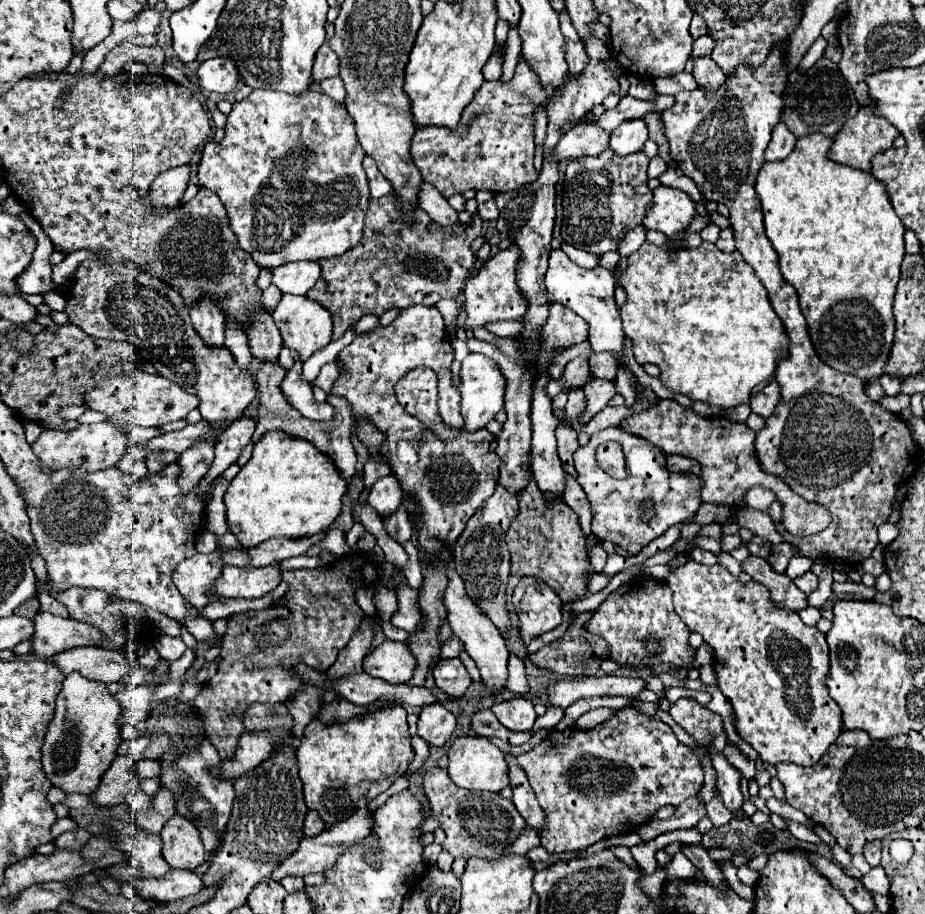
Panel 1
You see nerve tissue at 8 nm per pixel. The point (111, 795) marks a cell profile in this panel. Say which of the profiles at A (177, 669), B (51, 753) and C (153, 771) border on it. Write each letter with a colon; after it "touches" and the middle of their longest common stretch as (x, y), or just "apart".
A: apart
B: touches (103, 774)
C: touches (136, 769)

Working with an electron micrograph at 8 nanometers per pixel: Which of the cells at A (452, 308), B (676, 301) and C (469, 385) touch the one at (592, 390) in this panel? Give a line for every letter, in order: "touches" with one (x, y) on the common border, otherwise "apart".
A: apart
B: apart
C: apart

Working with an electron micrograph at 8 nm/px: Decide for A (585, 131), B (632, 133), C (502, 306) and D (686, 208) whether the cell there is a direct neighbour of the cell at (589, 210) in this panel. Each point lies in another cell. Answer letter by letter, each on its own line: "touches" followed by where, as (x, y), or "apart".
A: touches (591, 155)
B: touches (623, 156)
C: apart
D: touches (648, 207)

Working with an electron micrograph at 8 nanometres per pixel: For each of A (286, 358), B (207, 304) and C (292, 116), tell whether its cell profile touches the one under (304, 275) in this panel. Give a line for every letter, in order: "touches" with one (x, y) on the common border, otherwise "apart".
A: apart
B: apart
C: touches (295, 261)

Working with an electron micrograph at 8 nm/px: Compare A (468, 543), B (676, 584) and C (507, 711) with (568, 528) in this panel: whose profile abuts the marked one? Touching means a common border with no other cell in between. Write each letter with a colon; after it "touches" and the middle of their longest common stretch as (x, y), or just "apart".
A: touches (505, 534)
B: apart
C: apart

